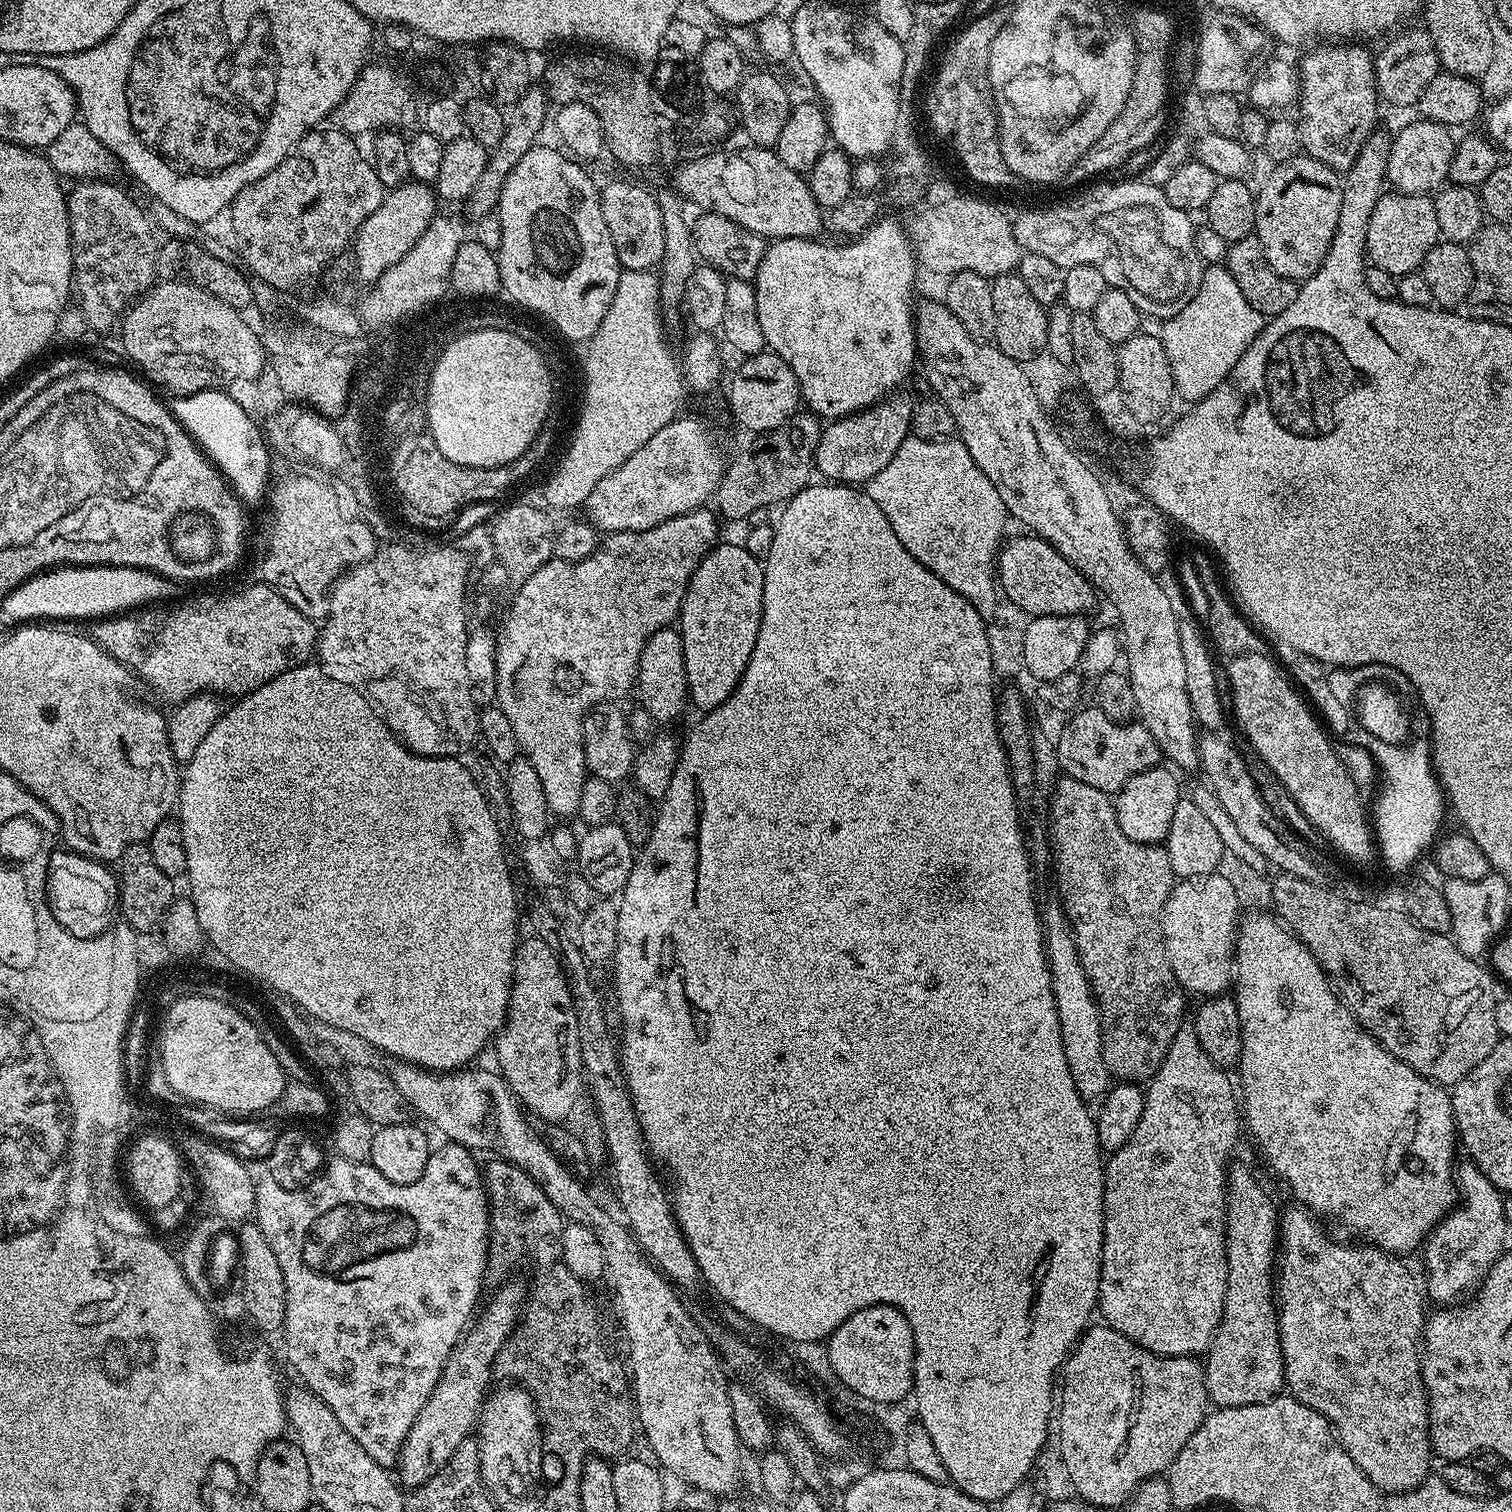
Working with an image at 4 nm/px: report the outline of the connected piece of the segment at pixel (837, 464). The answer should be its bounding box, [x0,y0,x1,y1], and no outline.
[815,390,913,486]

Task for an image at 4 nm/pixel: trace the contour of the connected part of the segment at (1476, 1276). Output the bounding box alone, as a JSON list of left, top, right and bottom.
[1422,1162,1506,1306]

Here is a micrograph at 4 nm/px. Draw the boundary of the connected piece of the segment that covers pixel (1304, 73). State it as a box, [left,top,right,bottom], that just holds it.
[1298,42,1378,170]

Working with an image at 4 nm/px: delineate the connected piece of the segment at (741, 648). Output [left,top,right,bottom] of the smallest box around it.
[678,543,763,712]

